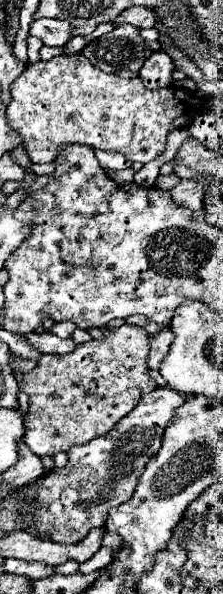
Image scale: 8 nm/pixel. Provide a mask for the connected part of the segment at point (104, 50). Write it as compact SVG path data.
M117 25L111 33L91 41L81 53L91 61L93 67L105 73L119 73L123 69L139 71L151 51L143 47L137 27Z

